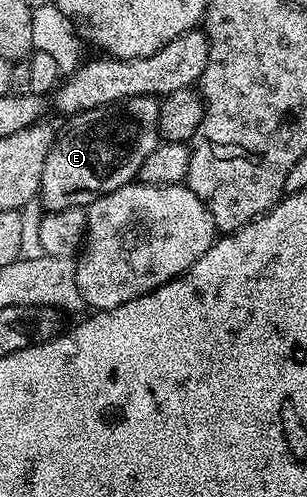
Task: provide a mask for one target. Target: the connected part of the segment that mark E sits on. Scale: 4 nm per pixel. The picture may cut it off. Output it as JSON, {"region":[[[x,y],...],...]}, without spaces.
{"region":[[[132,96],[113,106],[101,106],[88,112],[71,114],[60,126],[60,133],[50,146],[44,160],[44,176],[40,191],[40,202],[46,205],[47,211],[67,210],[68,208],[89,207],[91,202],[112,192],[121,186],[129,186],[137,179],[144,160],[160,145],[158,121],[160,120],[159,99],[155,96]]]}

